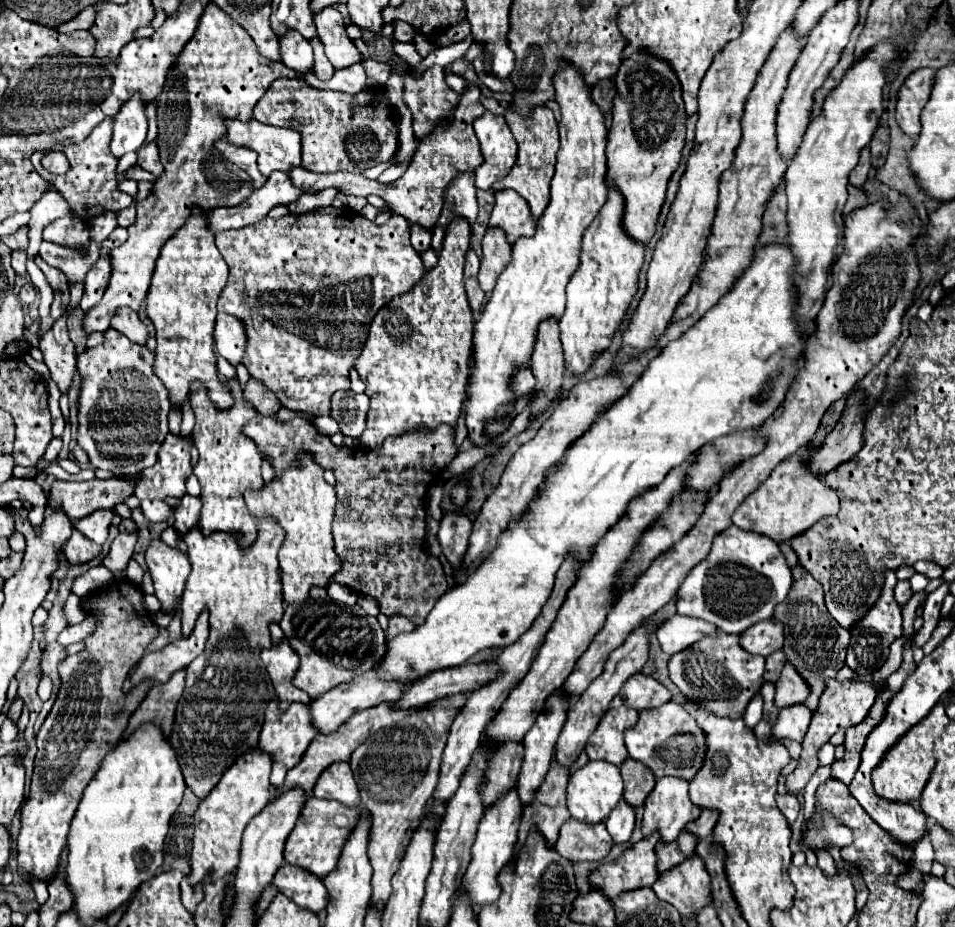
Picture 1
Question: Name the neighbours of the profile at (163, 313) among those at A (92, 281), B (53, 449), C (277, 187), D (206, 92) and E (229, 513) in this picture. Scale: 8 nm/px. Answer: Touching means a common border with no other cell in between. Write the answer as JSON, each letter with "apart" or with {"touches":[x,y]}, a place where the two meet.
{"A":"apart","B":"apart","C":{"touches":[206,223]},"D":{"touches":[164,244]},"E":{"touches":[208,396]}}

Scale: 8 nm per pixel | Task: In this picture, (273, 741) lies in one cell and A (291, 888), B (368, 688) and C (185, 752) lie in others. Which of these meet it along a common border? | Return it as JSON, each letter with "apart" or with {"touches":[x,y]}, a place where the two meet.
{"A":"apart","B":{"touches":[310,720]},"C":{"touches":[263,721]}}

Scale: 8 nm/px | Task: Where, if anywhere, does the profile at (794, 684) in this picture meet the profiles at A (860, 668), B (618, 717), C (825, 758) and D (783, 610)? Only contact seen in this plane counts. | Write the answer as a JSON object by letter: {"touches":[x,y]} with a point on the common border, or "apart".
{"A":"apart","B":"apart","C":"apart","D":{"touches":[802,677]}}

